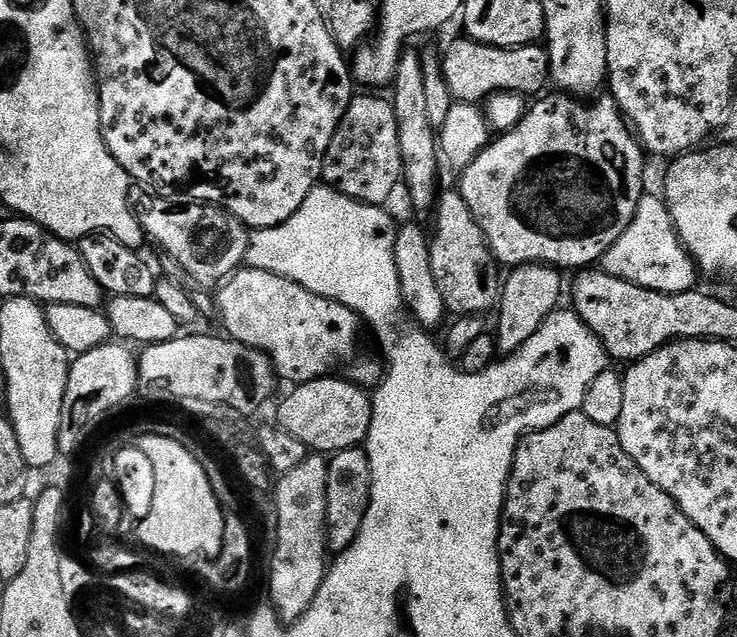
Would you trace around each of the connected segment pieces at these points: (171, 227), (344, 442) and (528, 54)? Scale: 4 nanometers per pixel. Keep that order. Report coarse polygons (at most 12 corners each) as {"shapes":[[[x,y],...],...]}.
{"shapes":[[[156,198],[145,237],[197,285],[245,263],[249,233],[215,204]],[[335,375],[295,385],[275,419],[316,454],[359,448],[372,396]],[[459,39],[442,52],[453,101],[549,83],[548,49]]]}

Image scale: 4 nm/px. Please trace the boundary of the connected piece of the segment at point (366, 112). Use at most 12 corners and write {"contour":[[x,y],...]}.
{"contour":[[353,95],[323,183],[387,205],[402,184],[391,99]]}

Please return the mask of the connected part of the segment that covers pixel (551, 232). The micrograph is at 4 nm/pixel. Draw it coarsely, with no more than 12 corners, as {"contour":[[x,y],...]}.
{"contour":[[611,95],[538,101],[459,173],[501,265],[603,261],[646,195]]}

